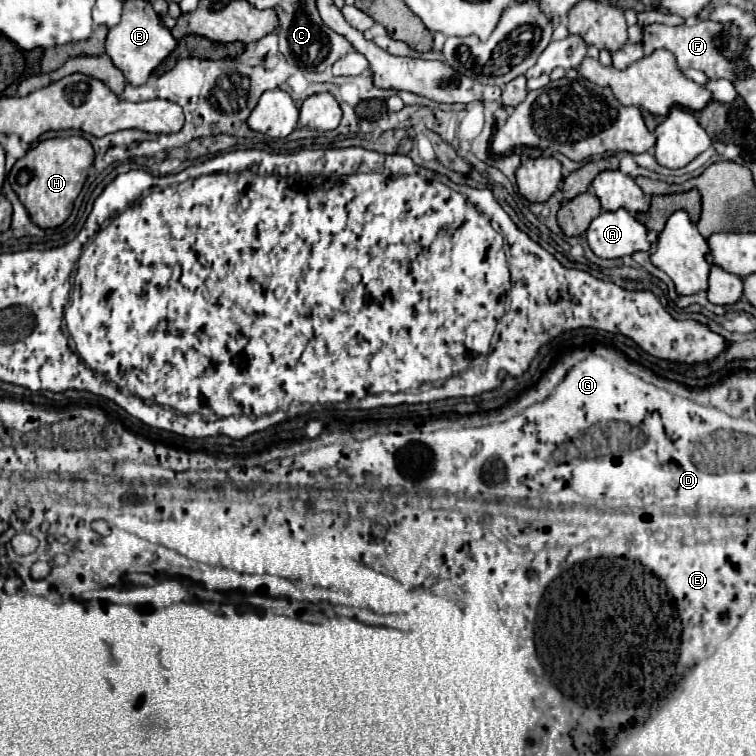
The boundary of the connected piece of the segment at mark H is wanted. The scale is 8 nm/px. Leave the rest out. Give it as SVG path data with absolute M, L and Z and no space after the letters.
M73 135L73 137L57 137L57 139L45 139L33 149L21 157L11 173L9 183L19 195L21 203L31 215L31 221L39 225L41 229L53 229L65 223L65 219L71 215L71 205L77 199L77 195L83 189L83 183L87 179L87 171L93 165L95 153L91 143L85 137Z

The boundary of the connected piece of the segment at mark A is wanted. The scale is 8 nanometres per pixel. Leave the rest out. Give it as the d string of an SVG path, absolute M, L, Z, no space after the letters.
M625 209L603 211L591 221L585 233L591 251L601 259L621 259L639 251L649 251L647 229Z

